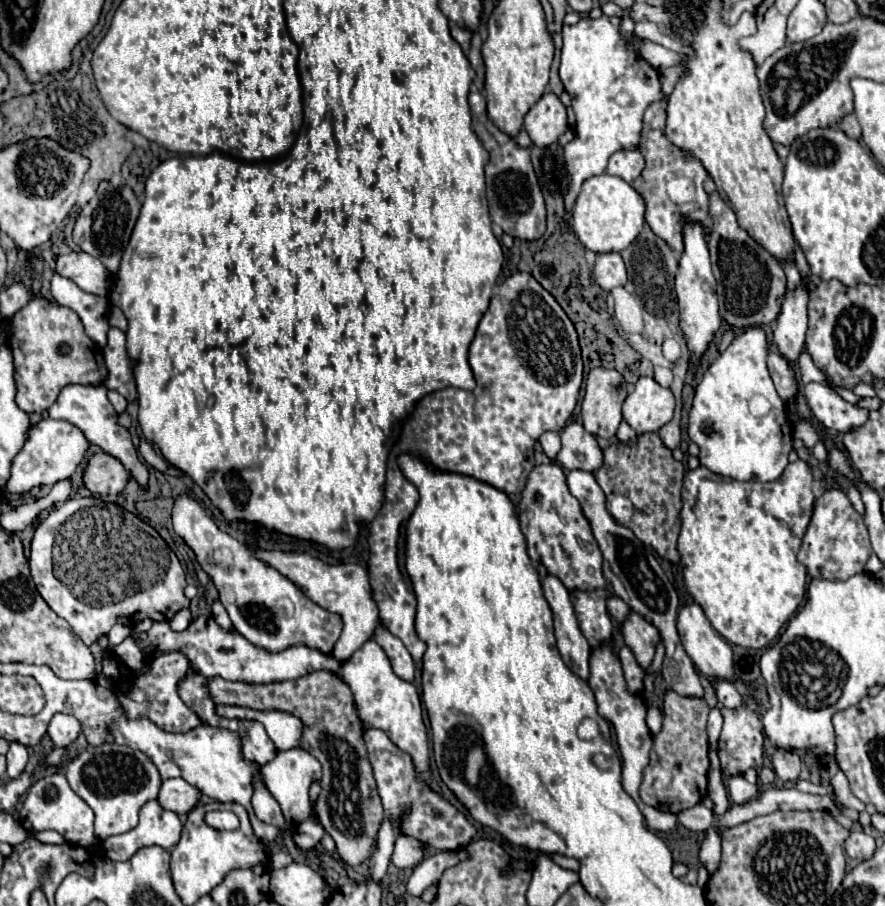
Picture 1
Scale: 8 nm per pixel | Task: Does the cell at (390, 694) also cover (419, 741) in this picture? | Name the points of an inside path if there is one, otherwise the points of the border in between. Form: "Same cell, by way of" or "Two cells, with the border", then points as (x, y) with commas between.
Same cell, by way of (391, 693), (403, 702), (402, 717)

